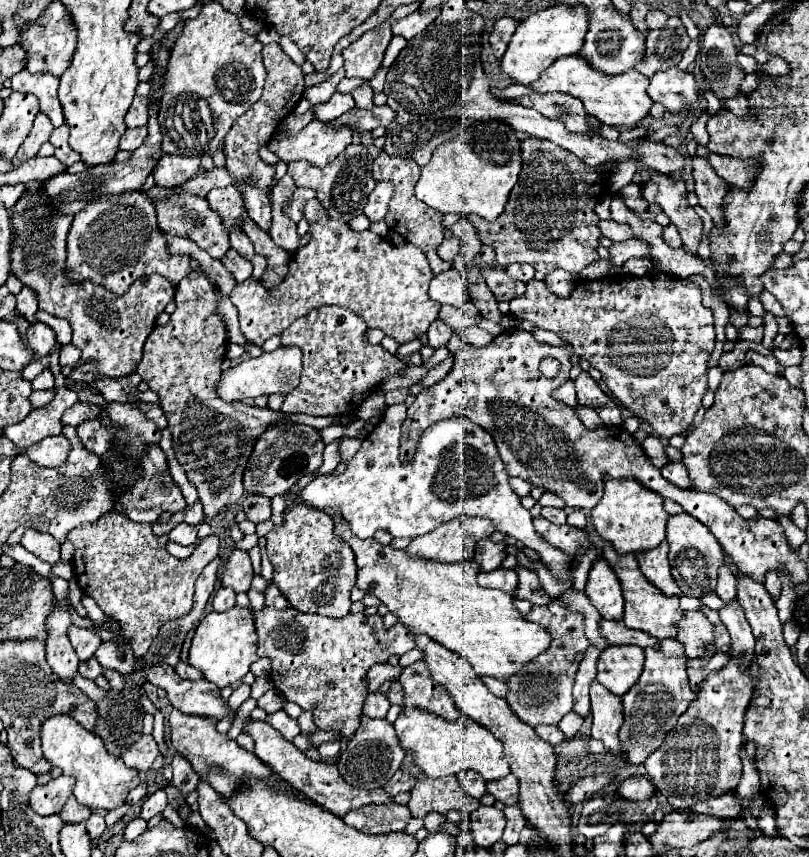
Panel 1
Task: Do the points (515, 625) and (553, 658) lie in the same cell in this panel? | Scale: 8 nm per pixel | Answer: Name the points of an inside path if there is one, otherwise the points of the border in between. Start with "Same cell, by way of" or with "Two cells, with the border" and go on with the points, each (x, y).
Two cells, with the border (523, 669), (526, 663), (535, 659), (541, 652), (547, 651), (551, 643), (551, 635), (548, 635), (548, 632), (540, 624), (525, 620), (522, 615)

